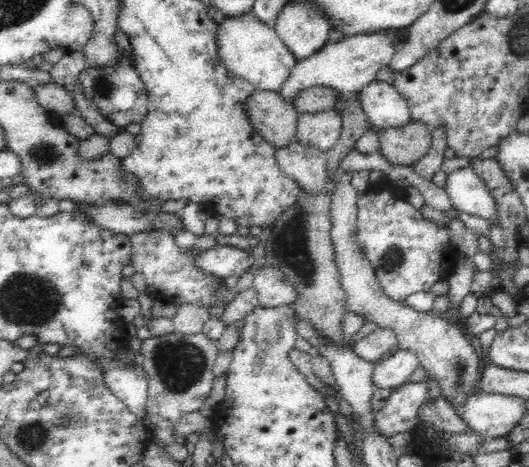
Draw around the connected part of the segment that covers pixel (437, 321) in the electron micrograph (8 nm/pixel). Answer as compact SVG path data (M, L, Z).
M353 172L343 173L339 183L335 185L335 191L332 193L332 202L330 205L331 227L330 238L335 250L335 263L340 273L341 287L346 295L347 312L367 318L371 323L375 323L379 328L392 329L396 333L398 347L414 351L420 361L420 366L426 369L427 378L434 379L441 388L442 396L455 408L461 407L467 401L467 395L475 395L479 392L479 379L481 379L481 369L486 360L479 359L473 345L469 343L469 337L463 332L461 323L449 323L438 313L434 311L415 311L411 307L404 305L403 302L396 302L385 295L381 289L381 284L377 282L375 270L361 252L357 244L357 213L358 213L358 195L355 188L351 185Z

